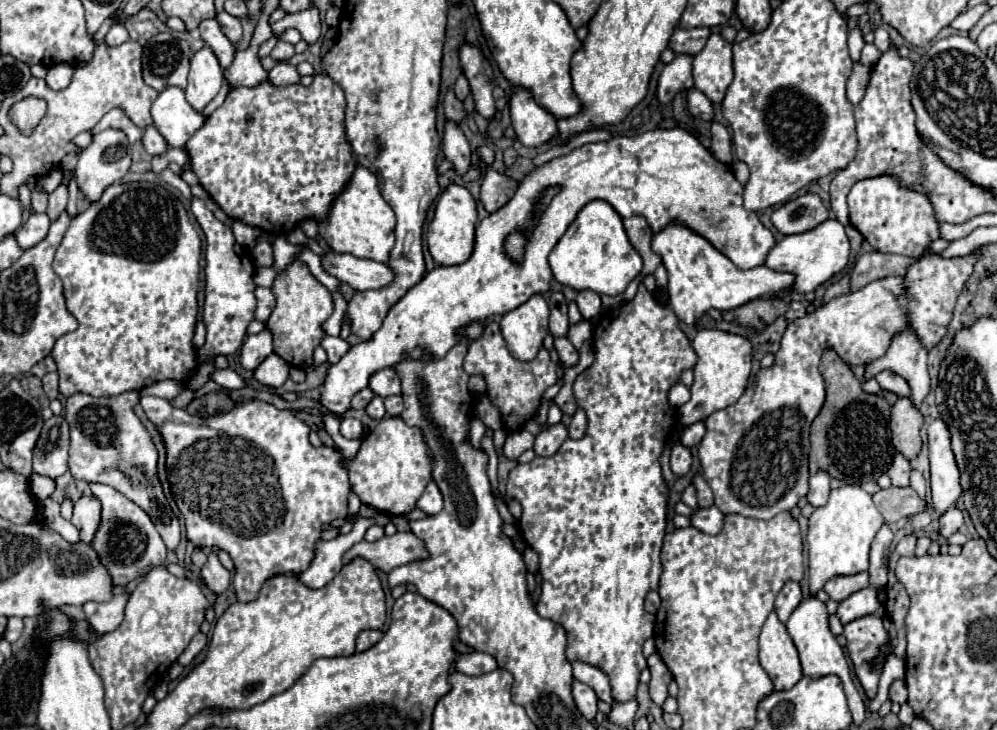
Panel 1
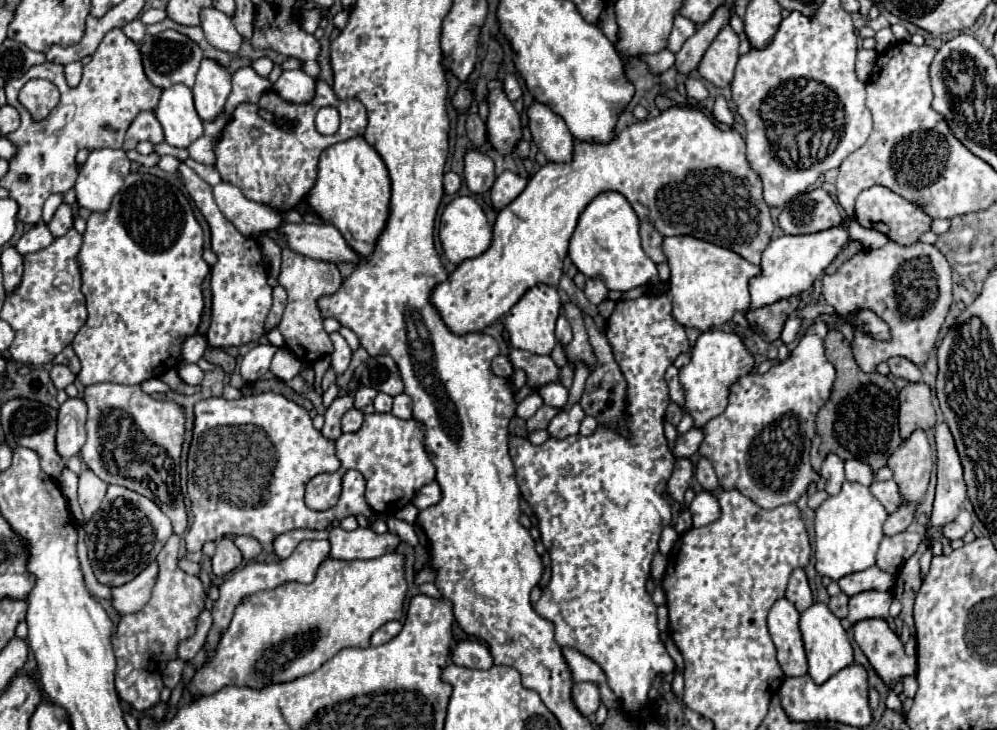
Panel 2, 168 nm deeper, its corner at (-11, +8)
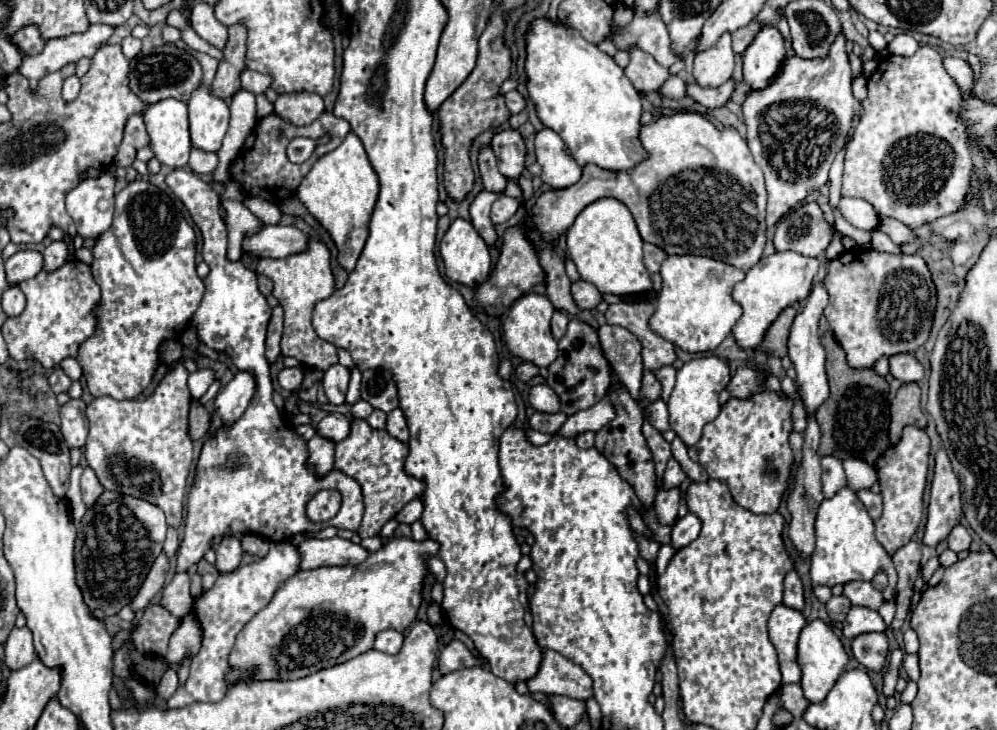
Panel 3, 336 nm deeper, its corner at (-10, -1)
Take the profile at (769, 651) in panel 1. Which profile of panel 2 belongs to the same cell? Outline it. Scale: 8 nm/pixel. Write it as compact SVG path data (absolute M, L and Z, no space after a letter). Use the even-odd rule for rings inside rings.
M779 599L769 611L769 635L777 647L777 661L787 677L807 673L807 657L799 631L799 613L787 599Z

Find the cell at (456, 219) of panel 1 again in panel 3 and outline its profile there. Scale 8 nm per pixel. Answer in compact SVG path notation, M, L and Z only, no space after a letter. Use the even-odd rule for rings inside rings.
M454 220L440 242L446 276L464 286L478 286L490 274L490 250L468 220Z

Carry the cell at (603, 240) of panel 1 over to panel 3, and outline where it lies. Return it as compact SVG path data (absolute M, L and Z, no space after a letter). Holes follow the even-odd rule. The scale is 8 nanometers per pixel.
M600 198L586 206L566 232L568 254L582 280L594 284L602 294L640 294L652 290L650 274L642 262L642 238L630 210L616 198Z

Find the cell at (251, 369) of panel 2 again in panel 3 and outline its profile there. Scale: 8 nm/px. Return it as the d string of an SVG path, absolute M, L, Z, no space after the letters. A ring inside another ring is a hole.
M238 372L234 380L216 396L216 414L224 426L234 424L250 404L256 392L256 380L250 372Z

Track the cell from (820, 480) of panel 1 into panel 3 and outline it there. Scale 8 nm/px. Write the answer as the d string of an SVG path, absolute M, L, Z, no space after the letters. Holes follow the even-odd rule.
M834 456L822 458L822 492L826 498L834 496L838 490L846 486L846 474L842 462Z

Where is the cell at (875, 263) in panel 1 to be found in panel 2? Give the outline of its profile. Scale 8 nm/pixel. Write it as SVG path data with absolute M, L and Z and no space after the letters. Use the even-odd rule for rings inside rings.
M889 241L881 249L863 249L845 261L837 273L823 275L823 297L839 315L857 313L867 307L889 323L889 343L873 341L869 335L855 331L853 353L865 373L873 373L879 363L889 361L893 355L911 359L917 367L923 367L937 345L941 325L945 323L953 299L951 265L935 245L915 243L901 247Z

